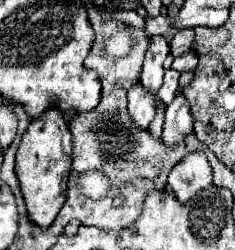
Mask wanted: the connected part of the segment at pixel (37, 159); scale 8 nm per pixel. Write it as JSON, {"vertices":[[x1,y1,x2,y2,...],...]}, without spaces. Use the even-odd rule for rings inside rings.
{"vertices":[[44,111,34,119,26,133,16,155,16,177,20,181,22,197,26,203,28,217,38,227,50,227,58,211,66,201,66,183,72,163,72,135,66,125,66,119,60,111]]}

